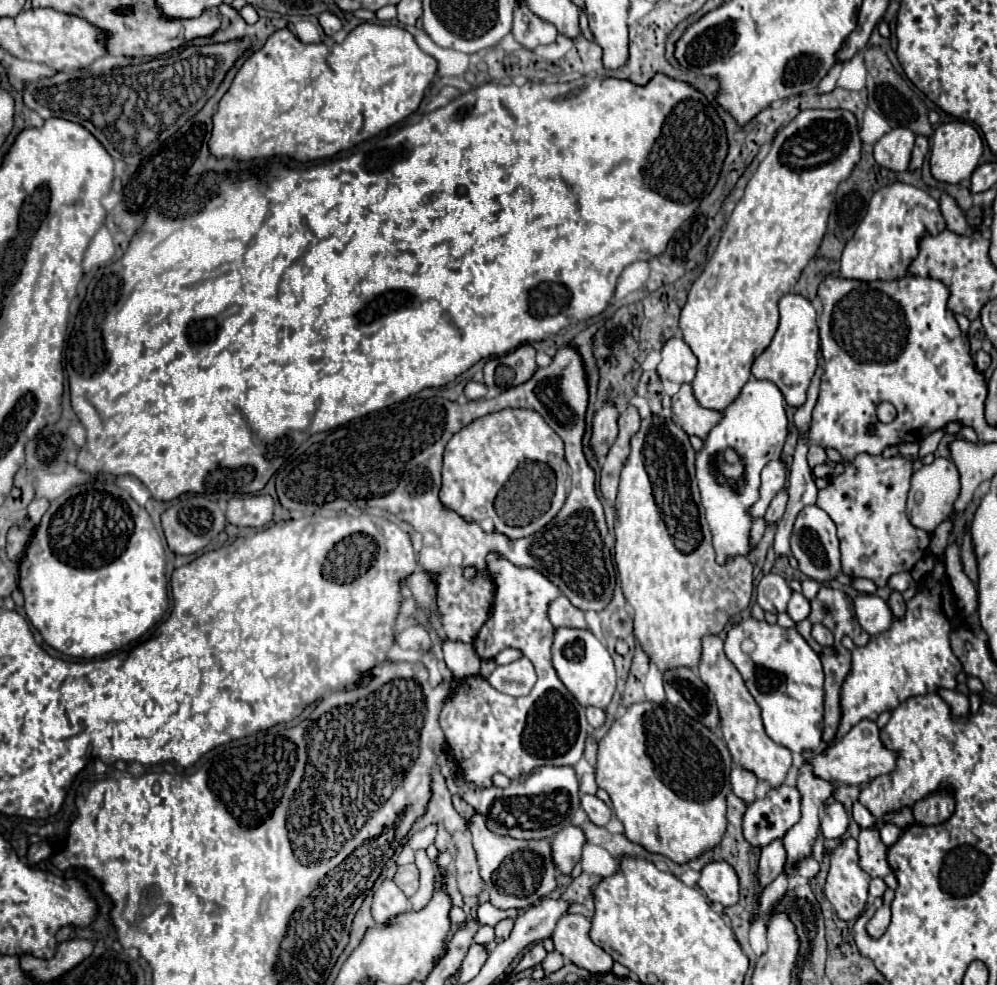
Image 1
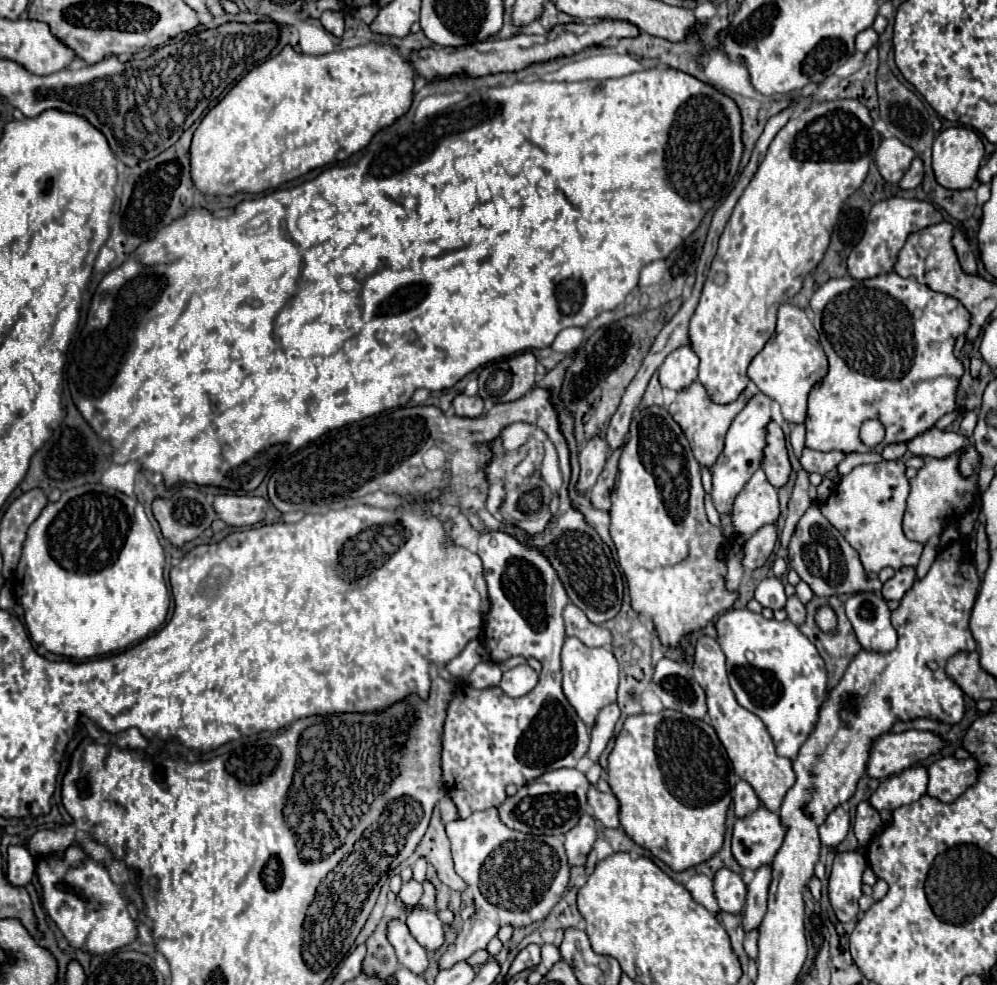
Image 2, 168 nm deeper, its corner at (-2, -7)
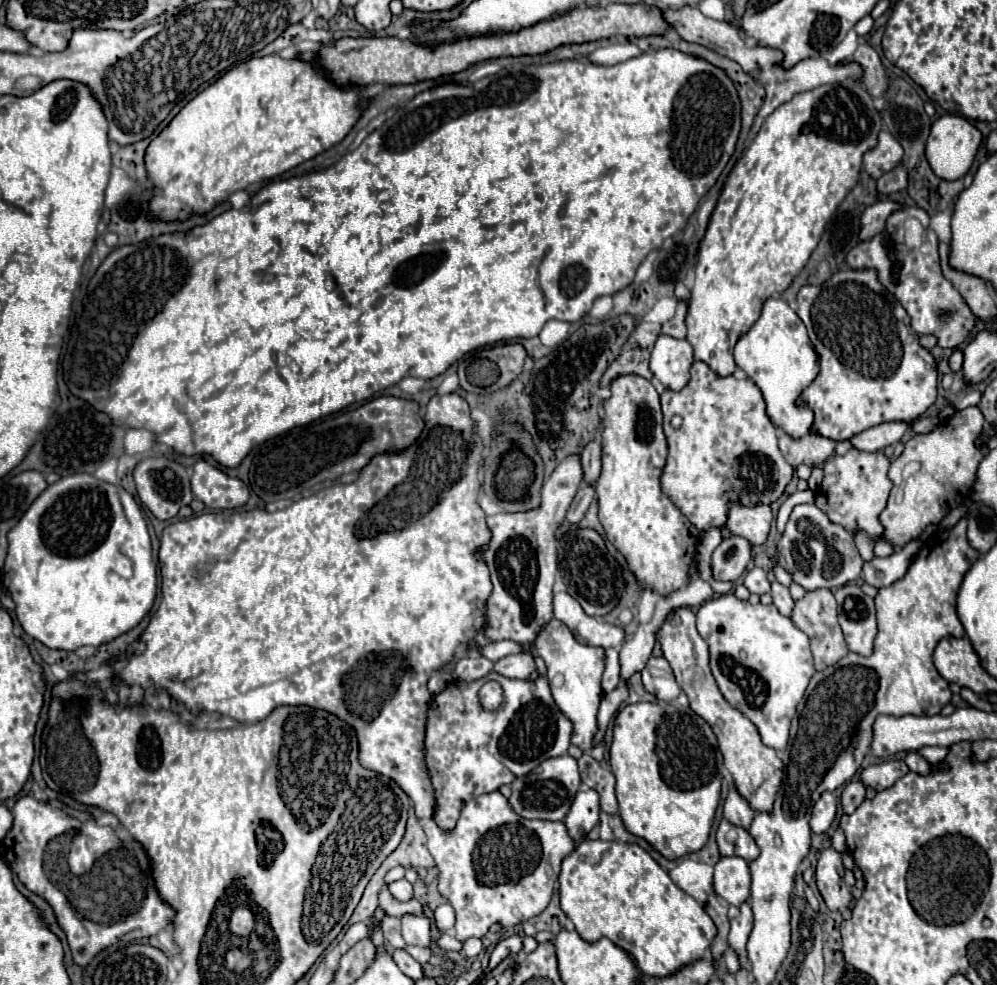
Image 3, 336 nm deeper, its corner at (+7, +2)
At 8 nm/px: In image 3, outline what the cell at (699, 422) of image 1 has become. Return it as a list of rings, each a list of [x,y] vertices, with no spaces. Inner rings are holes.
[[[694,361],[690,369],[690,381],[684,389],[672,391],[666,389],[660,395],[662,413],[664,413],[664,433],[668,435],[668,463],[660,477],[664,493],[680,507],[680,511],[700,529],[706,531],[710,527],[722,527],[726,523],[728,501],[740,499],[744,505],[756,503],[774,503],[786,489],[792,479],[792,465],[784,459],[778,449],[776,427],[766,415],[766,405],[760,389],[752,383],[752,379],[734,379],[718,377],[710,371],[706,363]],[[680,417],[682,425],[674,429],[672,419]]]

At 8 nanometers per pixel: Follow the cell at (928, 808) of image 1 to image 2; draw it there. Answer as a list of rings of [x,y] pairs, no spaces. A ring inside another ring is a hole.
[[[952,755],[941,758],[927,768],[927,794],[939,798],[941,802],[953,802],[977,782],[979,772],[981,766],[973,758],[955,760]]]

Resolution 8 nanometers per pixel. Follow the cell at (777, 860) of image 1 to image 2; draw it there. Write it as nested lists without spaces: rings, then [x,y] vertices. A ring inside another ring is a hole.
[[[761,866],[755,872],[755,878],[749,884],[747,892],[747,904],[743,910],[743,930],[751,932],[759,928],[763,916],[765,916],[765,900],[767,900],[767,890],[769,890],[769,880],[771,880],[771,866]]]

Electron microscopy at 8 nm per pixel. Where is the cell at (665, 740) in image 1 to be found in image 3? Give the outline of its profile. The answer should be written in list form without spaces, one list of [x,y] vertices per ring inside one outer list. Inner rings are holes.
[[[634,703],[634,705],[626,705],[624,709],[618,711],[618,715],[614,719],[614,735],[612,735],[612,745],[610,745],[608,753],[610,753],[608,763],[610,763],[612,773],[616,777],[616,799],[618,799],[618,805],[620,805],[620,817],[622,817],[624,827],[632,835],[646,839],[666,859],[680,859],[686,853],[700,851],[708,841],[712,821],[714,821],[714,813],[716,813],[716,807],[718,807],[721,799],[722,773],[720,773],[720,769],[722,769],[722,753],[718,749],[718,741],[716,741],[716,735],[712,731],[712,727],[702,717],[698,717],[690,707],[680,707],[680,705],[676,707],[676,705],[668,705],[668,703]]]

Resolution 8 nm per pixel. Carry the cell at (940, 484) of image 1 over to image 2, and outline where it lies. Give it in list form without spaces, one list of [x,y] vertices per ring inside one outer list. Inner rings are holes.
[[[961,452],[947,458],[923,458],[923,466],[909,480],[911,494],[907,498],[907,510],[903,518],[903,532],[909,540],[925,544],[929,538],[939,536],[941,530],[963,516],[963,512],[973,504],[977,488],[977,474],[961,476],[959,472],[959,456]]]

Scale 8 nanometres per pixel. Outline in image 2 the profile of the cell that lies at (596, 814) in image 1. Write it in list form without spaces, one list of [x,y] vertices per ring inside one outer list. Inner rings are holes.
[[[589,786],[589,804],[593,808],[593,816],[605,828],[619,828],[619,800],[611,792],[599,792],[595,786]]]

